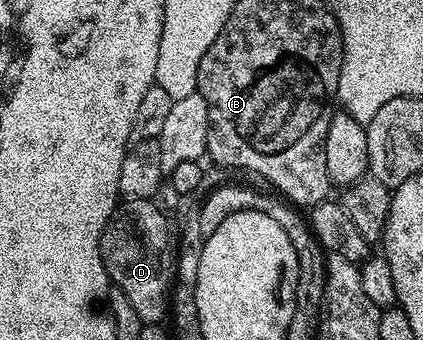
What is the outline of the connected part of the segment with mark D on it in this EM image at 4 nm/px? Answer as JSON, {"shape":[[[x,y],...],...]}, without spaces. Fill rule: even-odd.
{"shape":[[[150,198],[120,201],[99,241],[99,255],[103,257],[108,279],[114,289],[125,292],[145,324],[159,324],[168,317],[173,291],[173,238],[171,242],[167,218],[155,204]]]}

